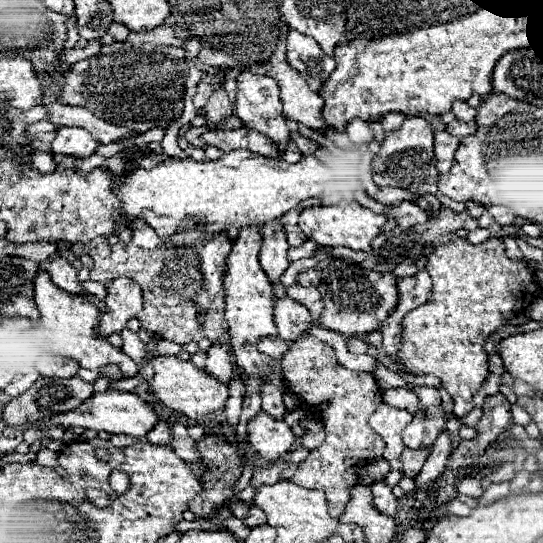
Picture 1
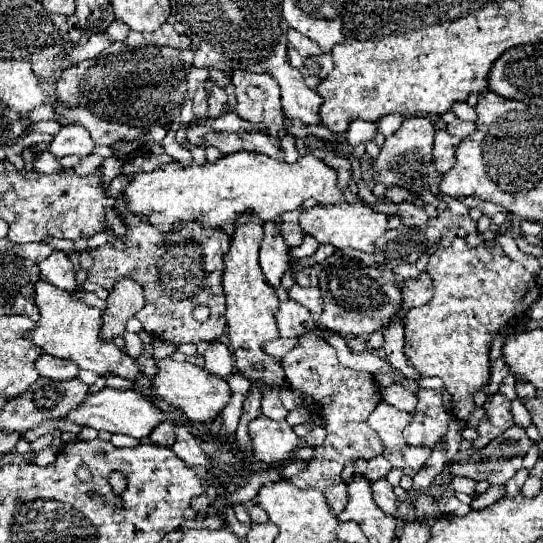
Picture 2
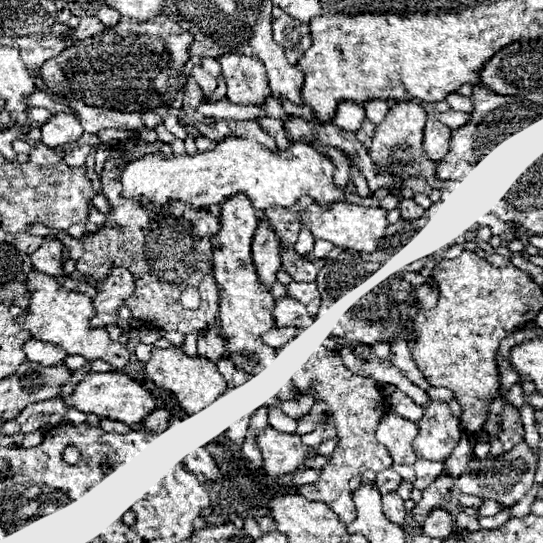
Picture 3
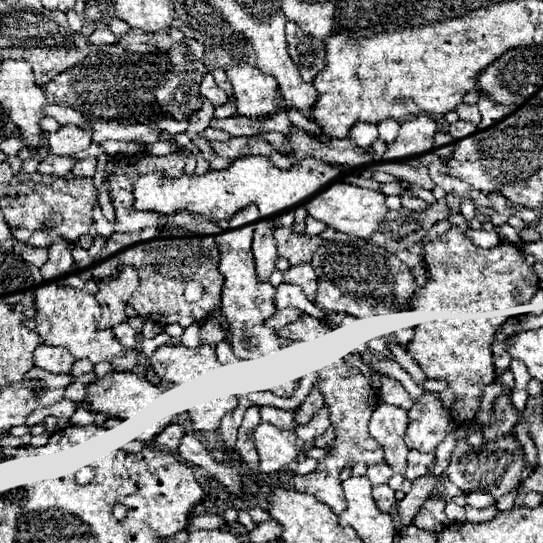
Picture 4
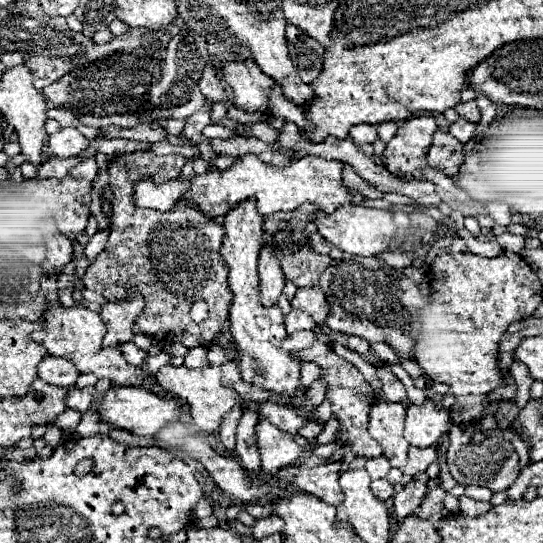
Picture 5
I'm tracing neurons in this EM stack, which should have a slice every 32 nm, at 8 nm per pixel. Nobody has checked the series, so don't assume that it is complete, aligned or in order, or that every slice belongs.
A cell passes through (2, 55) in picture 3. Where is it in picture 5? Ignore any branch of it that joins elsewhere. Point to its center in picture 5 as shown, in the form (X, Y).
(26, 108)

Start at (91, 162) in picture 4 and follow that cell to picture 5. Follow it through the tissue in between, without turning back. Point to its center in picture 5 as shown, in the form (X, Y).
(87, 169)

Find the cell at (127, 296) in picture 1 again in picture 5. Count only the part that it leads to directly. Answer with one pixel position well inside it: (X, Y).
(120, 317)

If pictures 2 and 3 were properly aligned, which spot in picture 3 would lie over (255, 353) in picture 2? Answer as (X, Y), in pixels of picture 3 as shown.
(248, 343)

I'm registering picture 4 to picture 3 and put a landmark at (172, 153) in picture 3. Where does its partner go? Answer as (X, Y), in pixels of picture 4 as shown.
(183, 168)

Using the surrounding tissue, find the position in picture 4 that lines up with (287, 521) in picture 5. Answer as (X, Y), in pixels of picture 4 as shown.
(288, 524)

